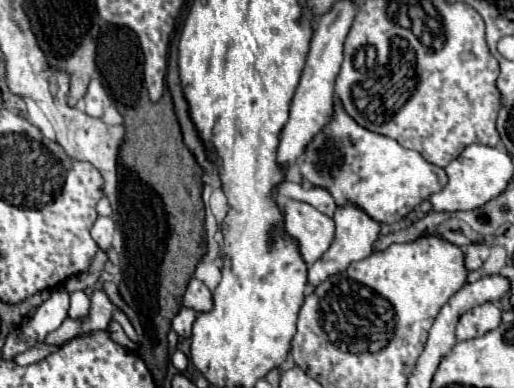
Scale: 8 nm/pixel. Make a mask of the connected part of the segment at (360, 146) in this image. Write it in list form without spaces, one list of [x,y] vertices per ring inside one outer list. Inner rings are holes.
[[[334,98],[334,118],[310,140],[300,162],[302,182],[328,190],[336,204],[358,206],[380,224],[394,224],[430,194],[440,192],[448,178],[446,172],[426,162],[416,150],[402,148],[396,140],[370,132],[354,122]]]

